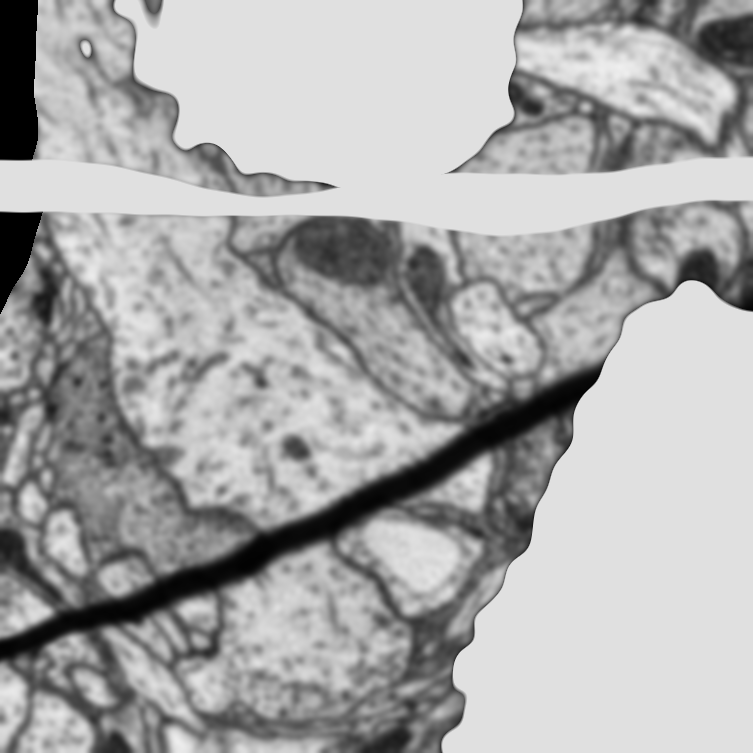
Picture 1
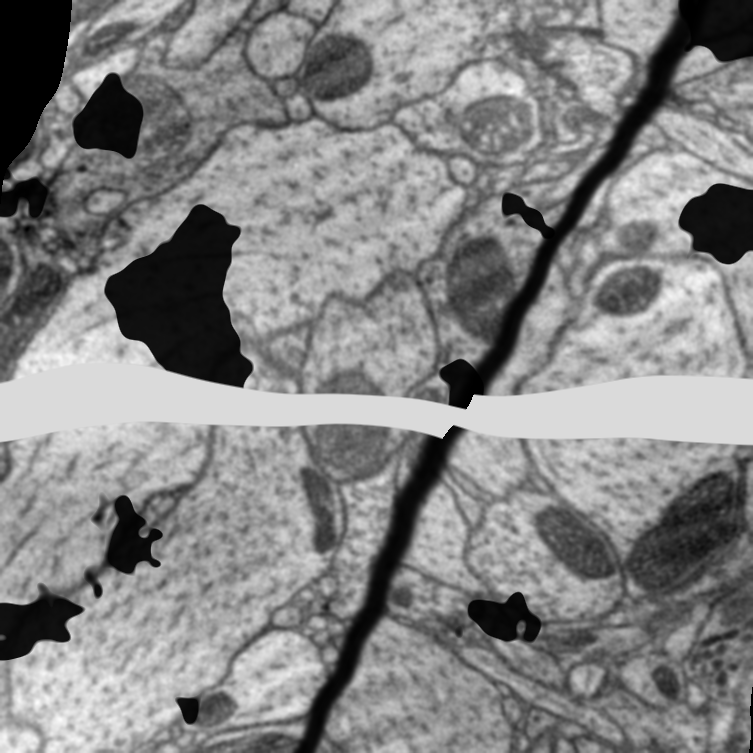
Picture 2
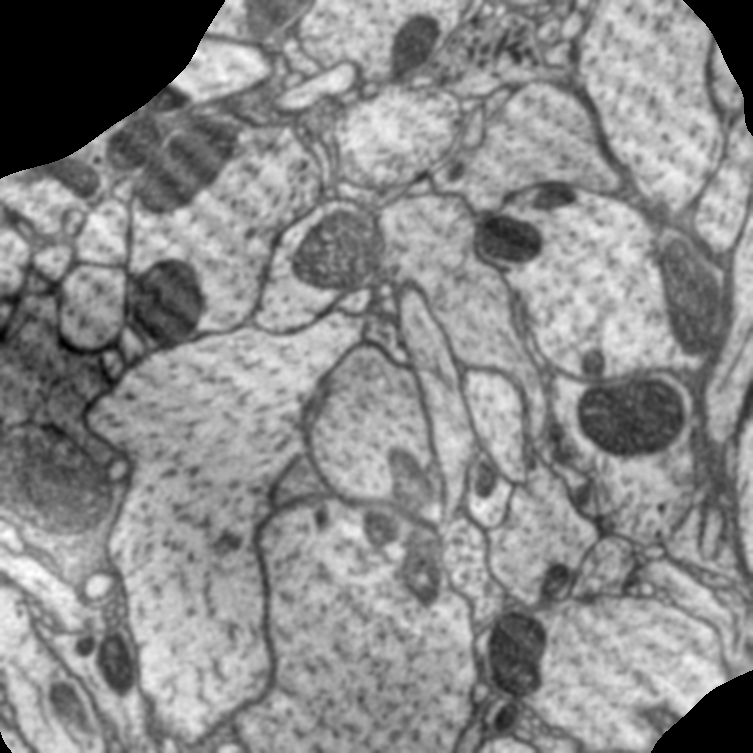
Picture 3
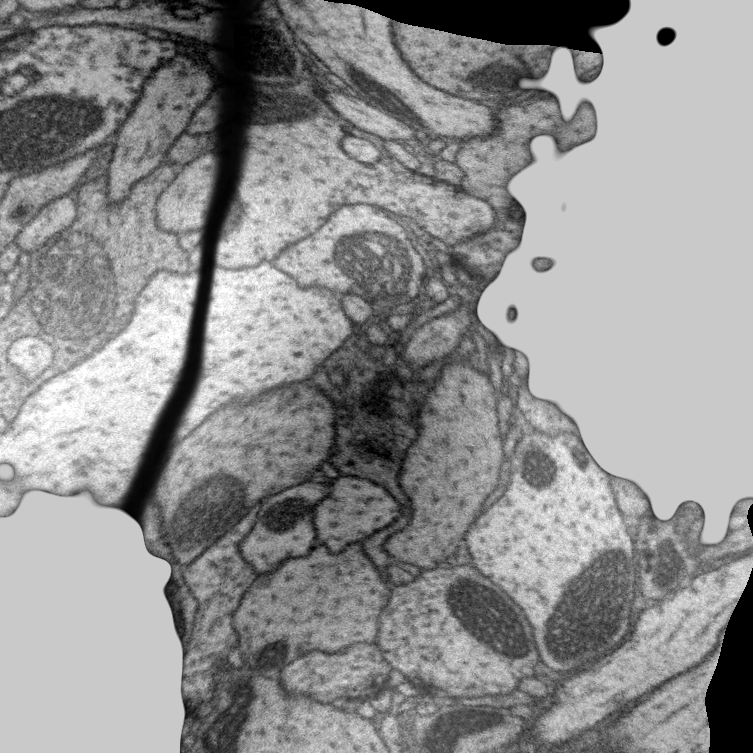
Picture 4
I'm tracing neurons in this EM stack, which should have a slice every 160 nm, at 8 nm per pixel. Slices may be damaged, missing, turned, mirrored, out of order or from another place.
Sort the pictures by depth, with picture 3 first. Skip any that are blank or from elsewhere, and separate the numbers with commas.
3, 4, 2, 1

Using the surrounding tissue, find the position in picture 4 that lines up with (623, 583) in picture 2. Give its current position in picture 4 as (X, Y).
(536, 667)

